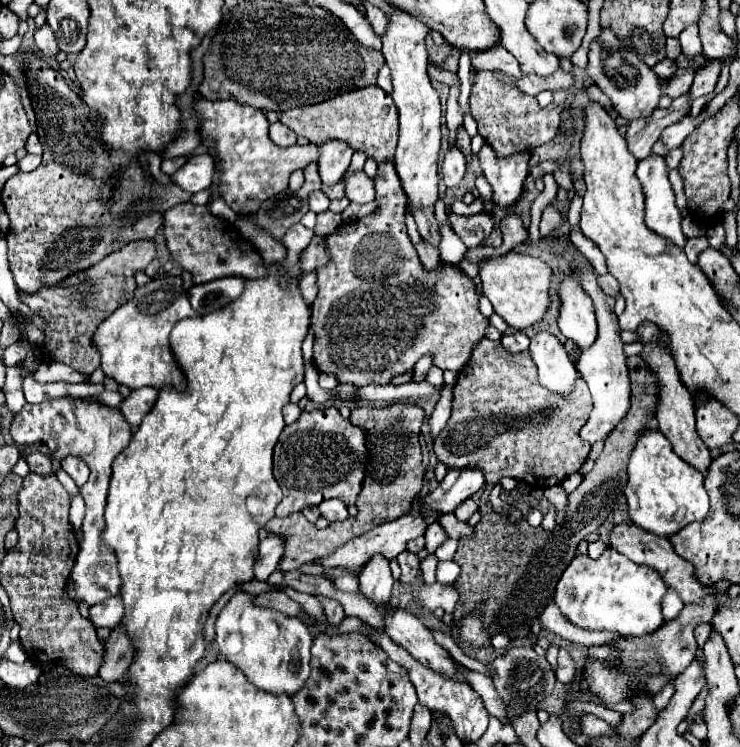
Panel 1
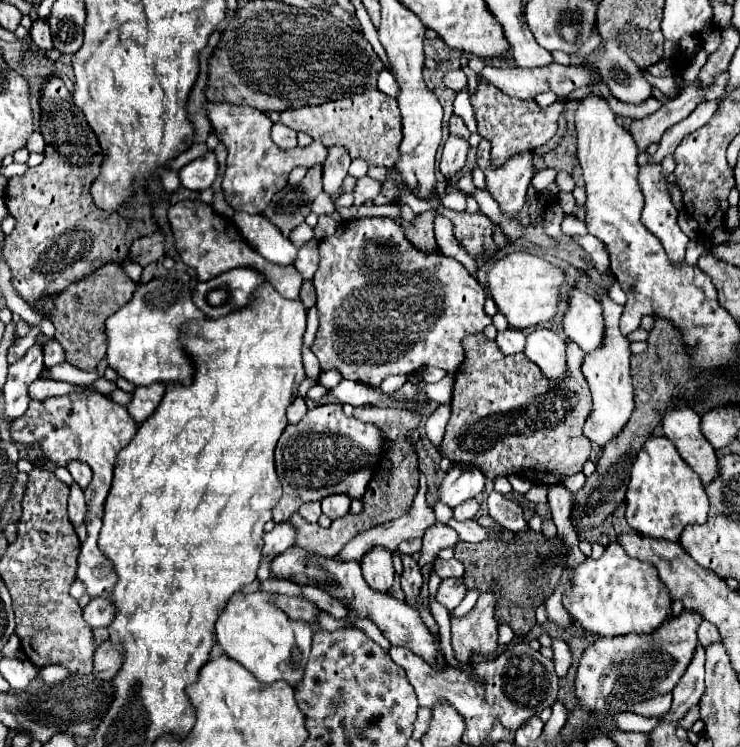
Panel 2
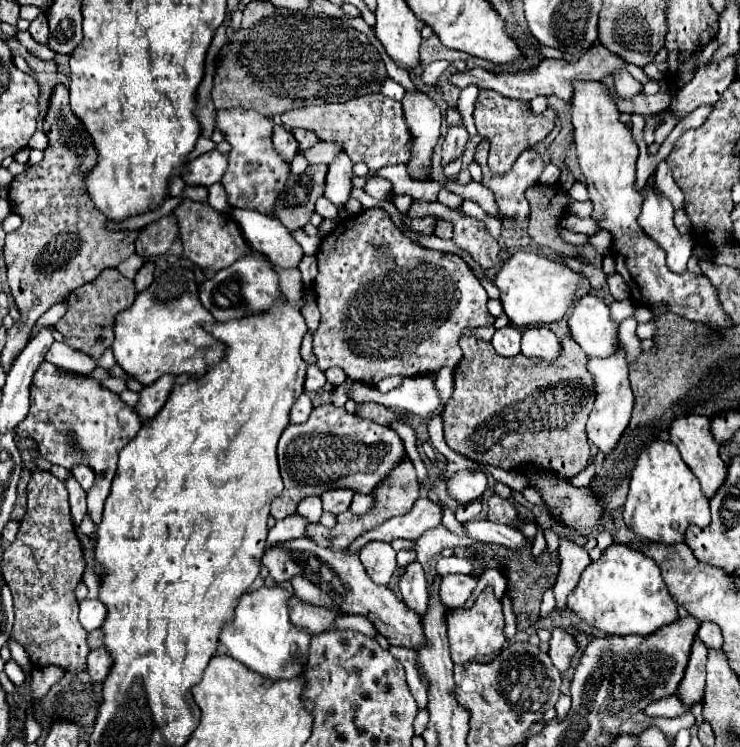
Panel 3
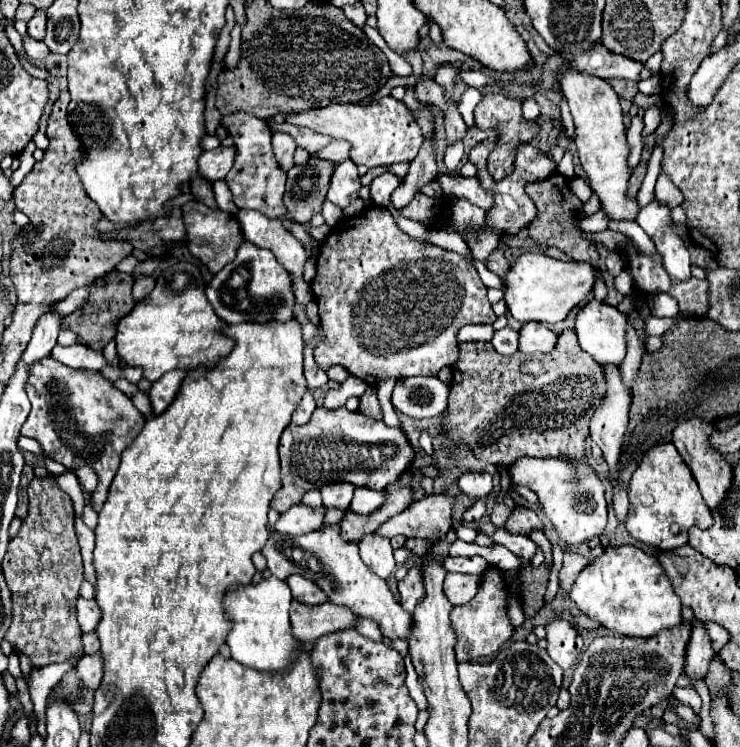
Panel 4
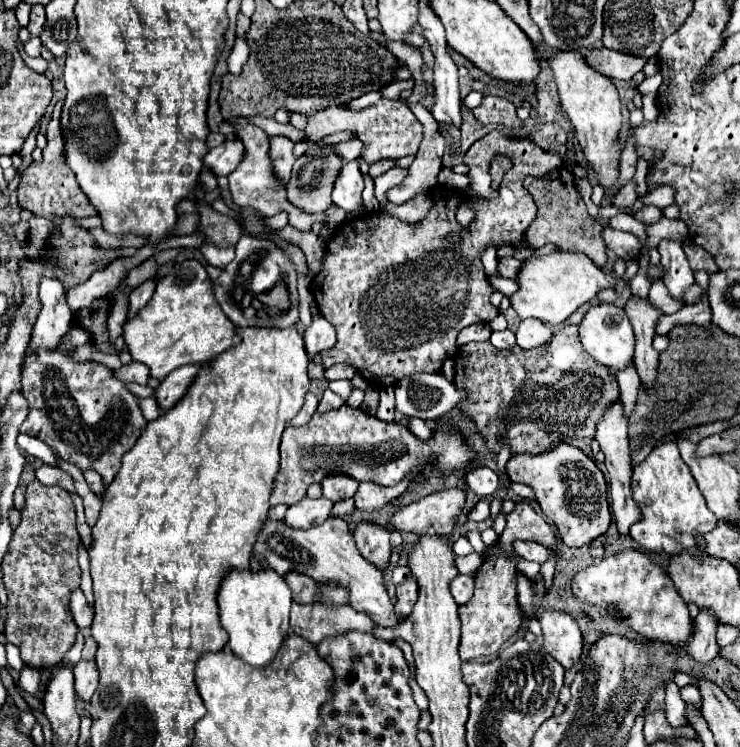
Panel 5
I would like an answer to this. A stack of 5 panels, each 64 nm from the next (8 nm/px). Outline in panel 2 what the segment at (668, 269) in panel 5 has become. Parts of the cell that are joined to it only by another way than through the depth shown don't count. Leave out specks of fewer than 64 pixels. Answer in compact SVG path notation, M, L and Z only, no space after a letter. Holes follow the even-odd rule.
M650 162L646 166L640 168L640 174L638 174L638 180L640 180L640 188L642 188L642 194L646 198L646 204L644 204L644 210L642 210L642 224L654 234L660 238L666 254L670 256L670 260L674 264L680 264L684 262L684 252L686 252L686 244L688 244L688 236L678 228L678 222L676 222L676 216L678 216L678 210L670 198L670 192L668 192L668 182L666 178L662 176L662 168L658 162Z

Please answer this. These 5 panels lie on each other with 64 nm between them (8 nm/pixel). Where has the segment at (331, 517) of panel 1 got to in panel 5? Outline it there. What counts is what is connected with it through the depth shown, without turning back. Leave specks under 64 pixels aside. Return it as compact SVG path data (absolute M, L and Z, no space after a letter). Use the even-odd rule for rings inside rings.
M328 476L326 480L322 480L322 492L332 502L352 498L356 488L358 488L358 482L350 480L348 476Z

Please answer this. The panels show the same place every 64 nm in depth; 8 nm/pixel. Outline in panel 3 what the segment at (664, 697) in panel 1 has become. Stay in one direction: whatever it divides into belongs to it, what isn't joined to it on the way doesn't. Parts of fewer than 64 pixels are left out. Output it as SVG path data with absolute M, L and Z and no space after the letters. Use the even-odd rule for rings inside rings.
M666 696L666 698L660 698L656 702L652 702L650 706L646 706L644 714L646 716L666 716L666 718L674 718L674 716L682 716L686 714L688 710L682 706L682 702L678 700L678 696Z

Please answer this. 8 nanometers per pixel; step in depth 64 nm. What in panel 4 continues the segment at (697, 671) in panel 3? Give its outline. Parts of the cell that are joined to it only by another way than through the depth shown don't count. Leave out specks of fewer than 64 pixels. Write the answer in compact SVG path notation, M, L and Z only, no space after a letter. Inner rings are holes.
M700 620L692 622L692 638L686 650L686 676L702 680L706 676L708 664L714 658L714 650L710 648L710 638Z

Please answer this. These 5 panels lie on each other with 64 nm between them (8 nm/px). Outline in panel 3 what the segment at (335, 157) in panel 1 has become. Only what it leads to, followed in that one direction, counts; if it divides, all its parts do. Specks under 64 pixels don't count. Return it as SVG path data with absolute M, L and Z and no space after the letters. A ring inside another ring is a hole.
M340 152L338 158L328 166L324 188L324 196L338 208L342 208L348 202L348 194L352 190L350 178L352 178L352 162L344 152Z

